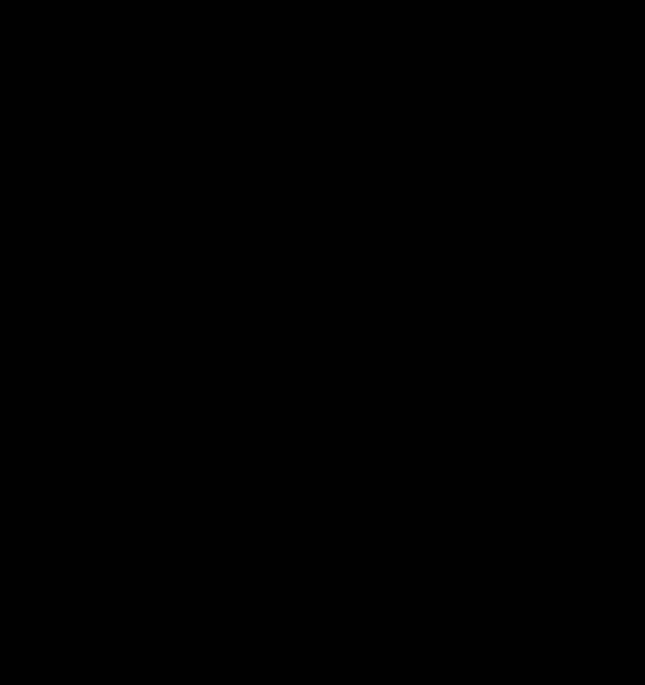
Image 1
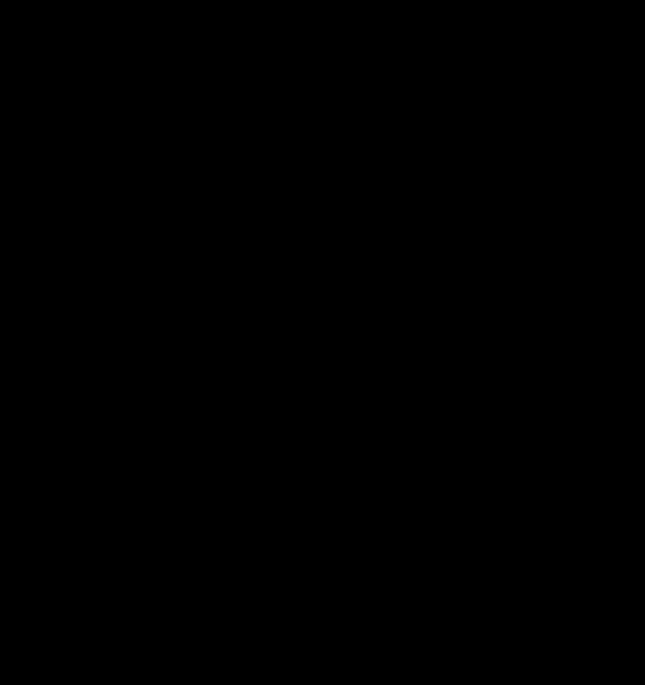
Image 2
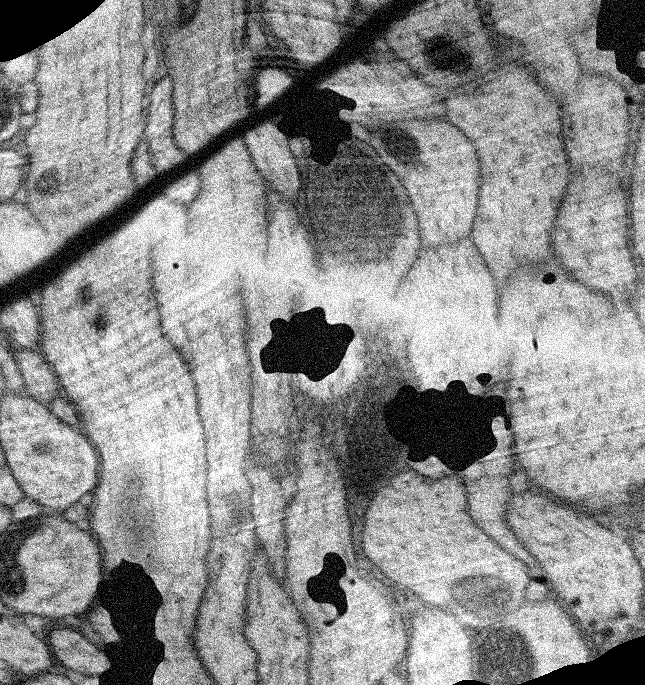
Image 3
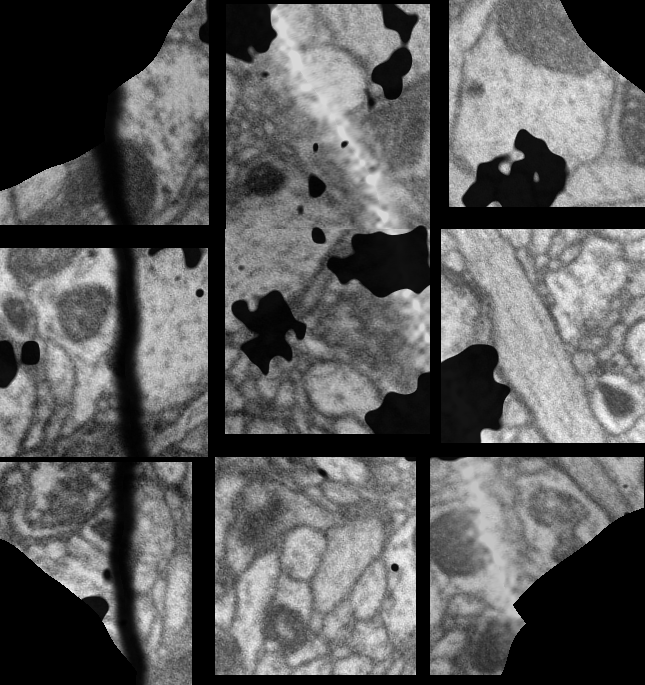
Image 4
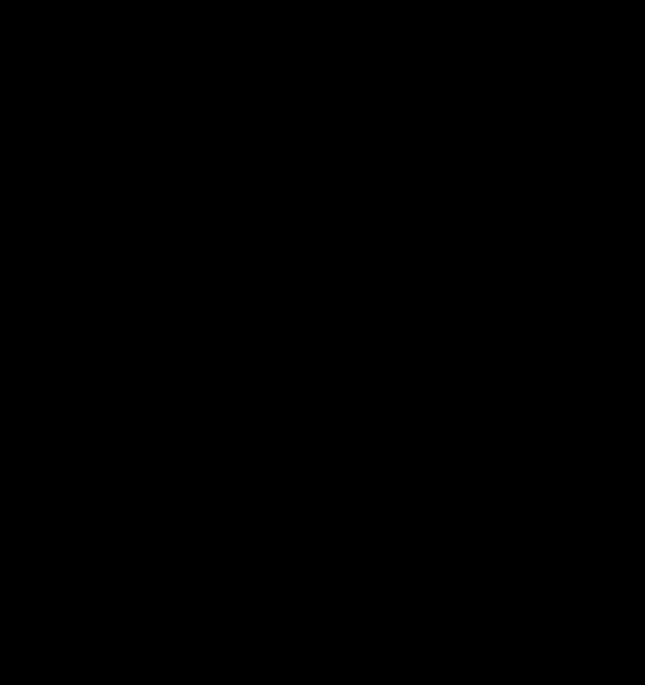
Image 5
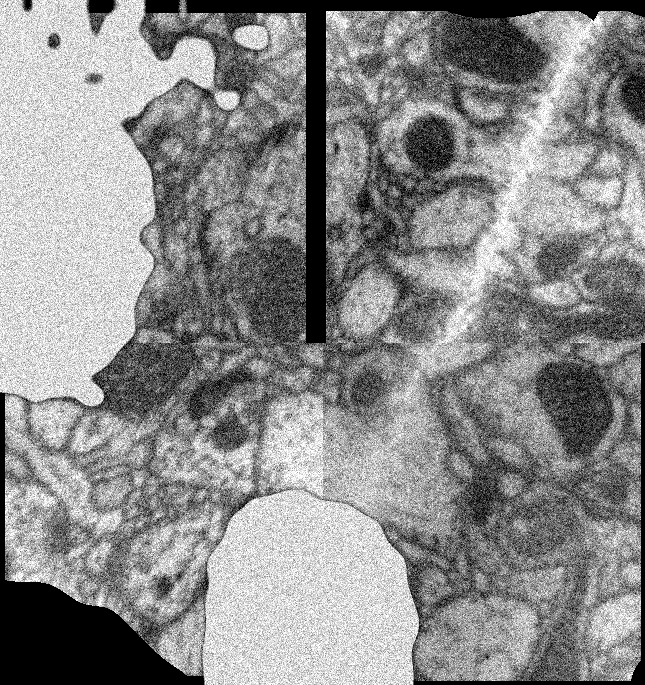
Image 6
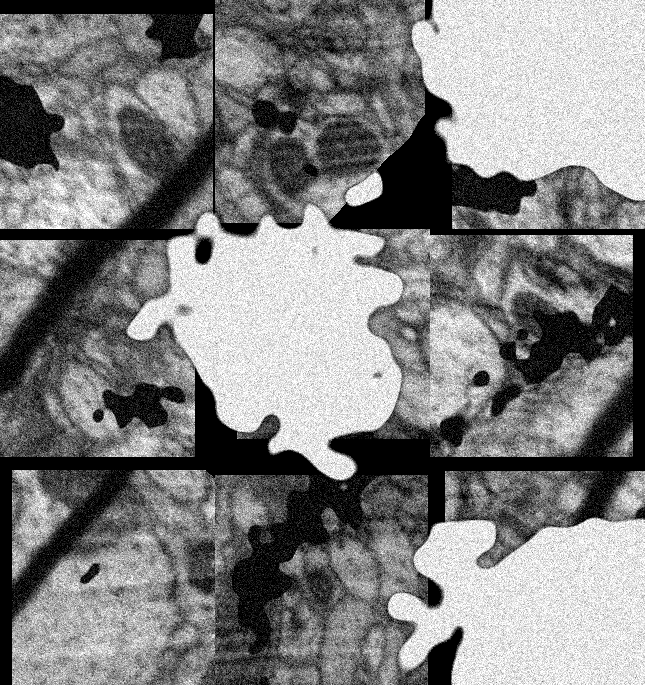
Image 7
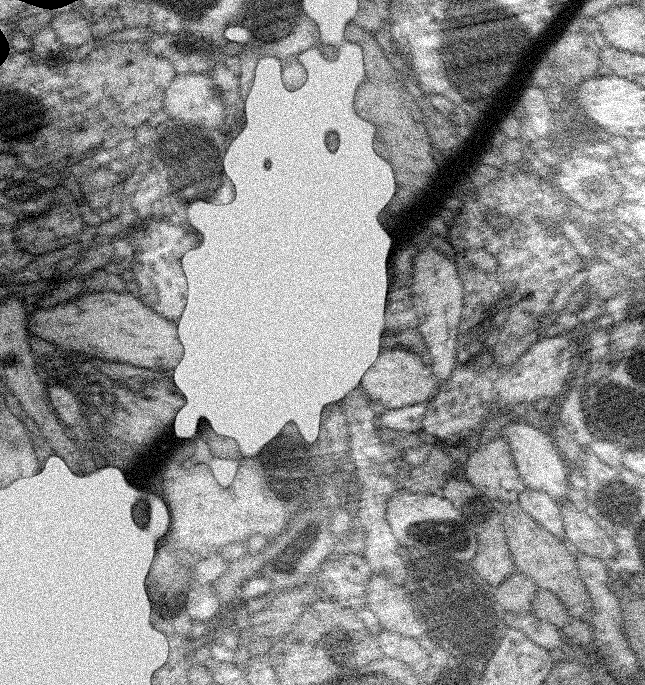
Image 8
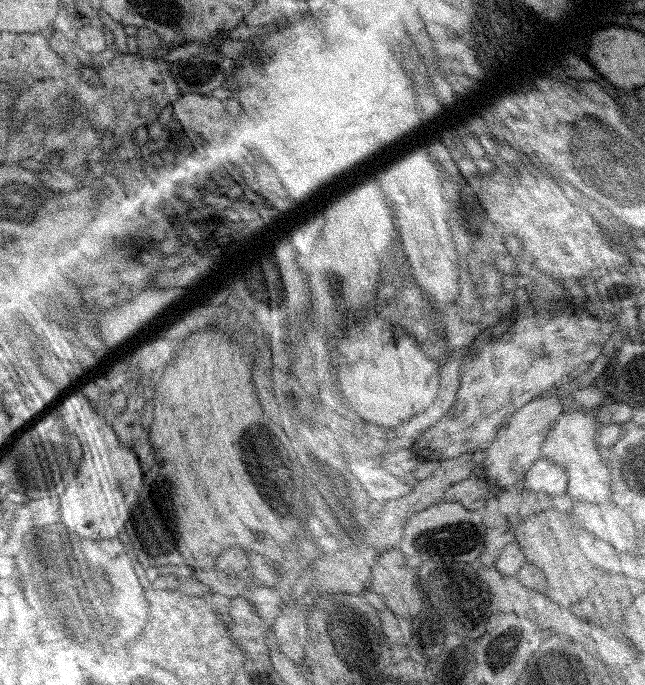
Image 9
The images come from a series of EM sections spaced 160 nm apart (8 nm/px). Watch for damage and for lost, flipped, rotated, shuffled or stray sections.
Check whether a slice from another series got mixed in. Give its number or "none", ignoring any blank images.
3

